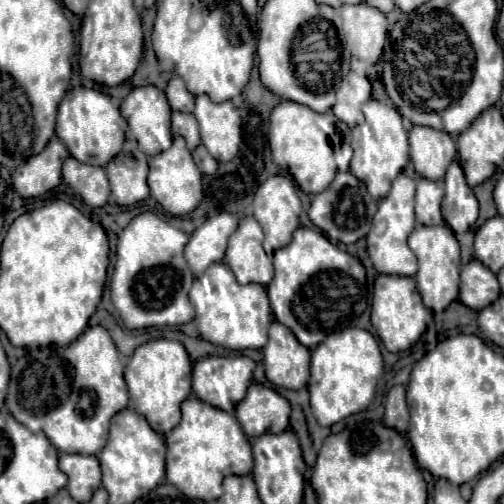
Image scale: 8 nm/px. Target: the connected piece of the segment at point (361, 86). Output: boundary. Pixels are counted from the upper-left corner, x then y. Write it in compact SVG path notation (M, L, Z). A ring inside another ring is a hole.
M350 71L342 79L342 85L336 91L336 105L332 107L332 113L348 127L364 123L364 115L360 107L370 99L370 93L372 93L372 85L368 77Z

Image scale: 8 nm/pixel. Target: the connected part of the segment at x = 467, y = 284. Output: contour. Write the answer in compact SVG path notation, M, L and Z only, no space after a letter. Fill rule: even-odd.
M472 259L468 265L464 265L460 277L462 281L458 299L466 307L480 311L500 297L500 285L496 275L488 271L488 267L484 267L480 261Z

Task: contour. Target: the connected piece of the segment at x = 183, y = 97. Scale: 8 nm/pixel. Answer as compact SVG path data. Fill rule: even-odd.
M172 77L166 87L166 97L172 107L172 111L192 113L194 111L194 95L184 87L184 81L180 77Z

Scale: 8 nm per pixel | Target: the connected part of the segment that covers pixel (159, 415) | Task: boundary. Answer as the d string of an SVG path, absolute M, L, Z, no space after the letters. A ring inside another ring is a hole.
M168 339L144 343L134 351L124 371L130 395L130 407L142 417L146 417L156 433L166 435L172 427L176 427L176 423L180 423L180 403L190 393L190 377L192 377L192 363L182 343Z

